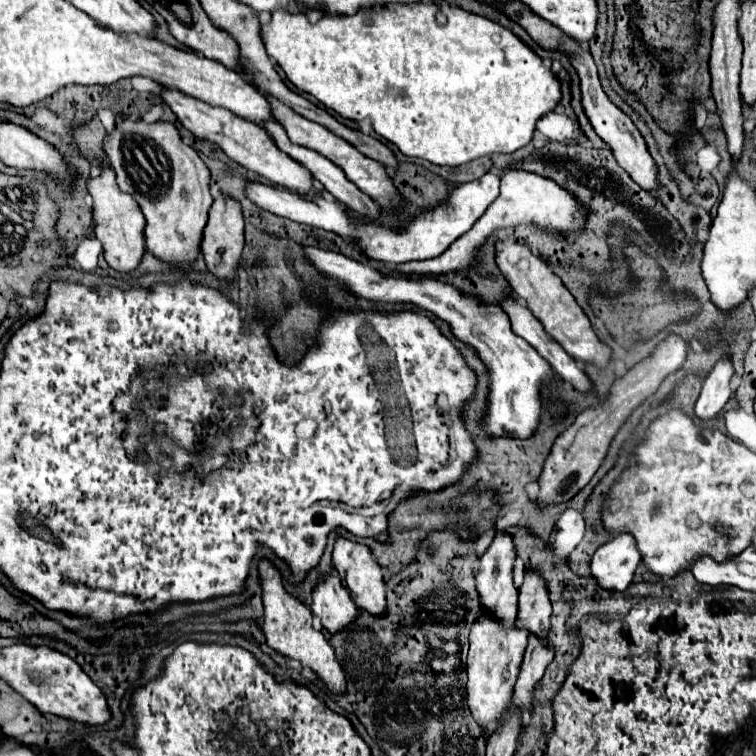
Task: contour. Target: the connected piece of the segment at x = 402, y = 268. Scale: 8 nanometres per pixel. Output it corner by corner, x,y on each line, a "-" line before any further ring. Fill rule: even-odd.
507,170
501,176
501,192
499,196
489,204
485,214
473,224
469,232
465,232
461,238
457,238
441,256
433,260
417,260
417,262
405,262
397,264
399,274
449,274
457,270
471,270
477,264
477,254
485,246
487,238
495,234
497,230
505,228
515,228
521,224
531,224
539,232
553,236
553,238
563,238
567,240
569,234
573,232
583,232
587,222
587,208
577,200
569,190
557,186
555,180
547,180
545,176
537,176
535,172
525,172
525,170

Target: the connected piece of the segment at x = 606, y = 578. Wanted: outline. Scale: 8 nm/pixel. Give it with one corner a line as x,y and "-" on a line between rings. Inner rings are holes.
621,532
597,548
591,558
591,574
601,588
623,592
631,584
639,562
641,554
637,552
637,540

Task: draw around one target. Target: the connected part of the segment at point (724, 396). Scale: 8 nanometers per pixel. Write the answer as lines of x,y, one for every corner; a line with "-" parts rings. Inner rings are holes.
719,360
711,370
711,374
707,376
707,380
703,382
703,390
695,404
695,416
701,422
713,420
731,398
731,390
729,390
731,376
733,376
733,368
729,360

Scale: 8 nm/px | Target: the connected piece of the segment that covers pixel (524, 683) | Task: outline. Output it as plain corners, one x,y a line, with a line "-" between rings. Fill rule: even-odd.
529,636
529,644
523,654
519,678
513,692
513,704
517,704
523,712
531,710
533,686
543,678
543,672
547,664
553,660
553,656
555,656
553,644
541,644
537,636

